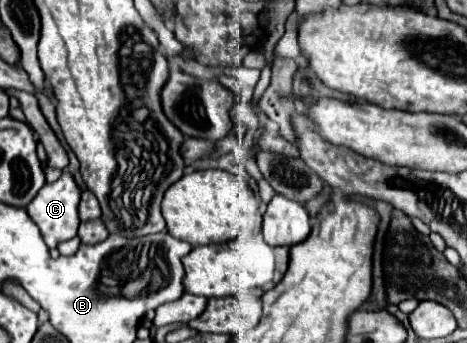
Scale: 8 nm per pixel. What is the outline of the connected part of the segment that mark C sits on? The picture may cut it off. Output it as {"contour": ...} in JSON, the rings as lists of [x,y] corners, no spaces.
{"contour":[[[64,170],[62,176],[52,182],[46,184],[40,194],[36,194],[34,202],[30,202],[30,206],[26,206],[28,216],[36,222],[36,226],[40,228],[40,234],[44,238],[44,242],[48,244],[48,248],[56,248],[60,242],[70,240],[76,236],[80,218],[78,218],[78,202],[80,202],[80,190],[74,182],[74,178]]]}

